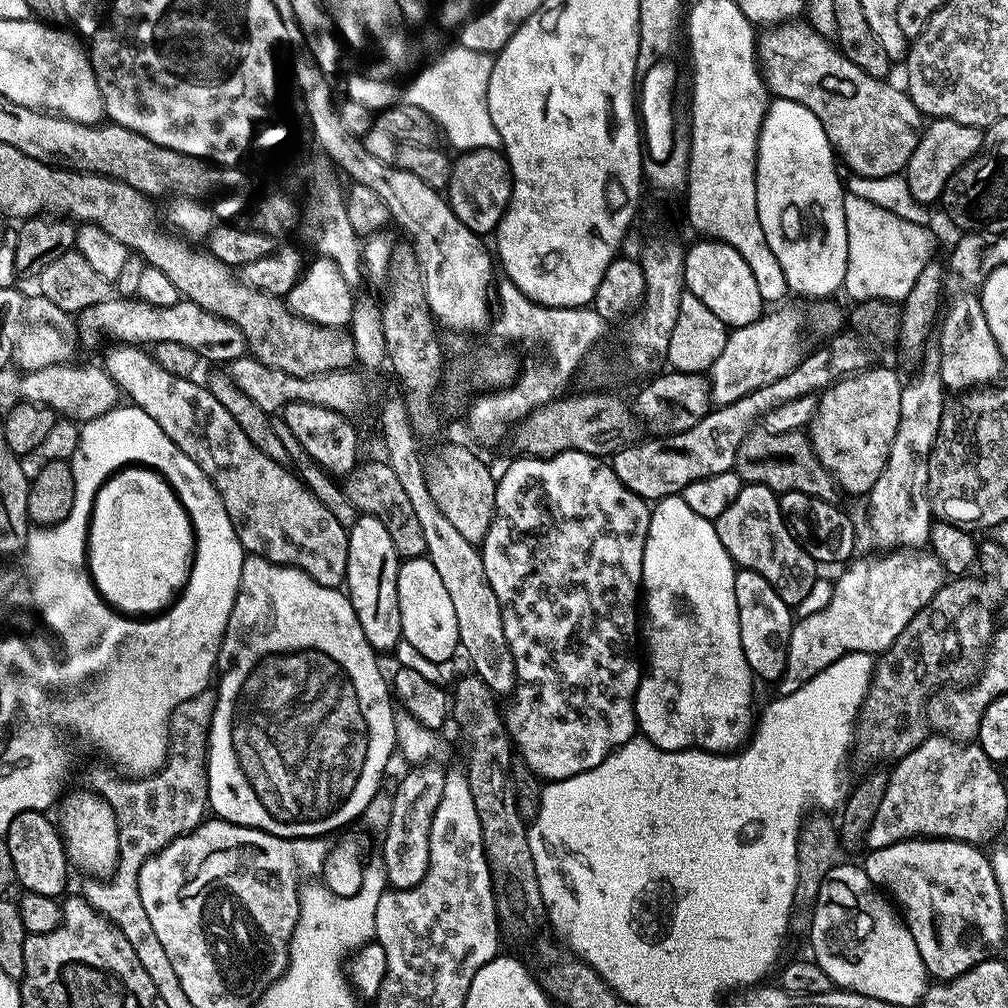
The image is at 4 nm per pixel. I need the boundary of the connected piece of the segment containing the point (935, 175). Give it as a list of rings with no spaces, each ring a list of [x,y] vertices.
[[[933,119],[924,129],[914,154],[904,171],[909,194],[917,204],[937,203],[949,178],[983,147],[983,131],[979,128],[958,126],[949,119]]]

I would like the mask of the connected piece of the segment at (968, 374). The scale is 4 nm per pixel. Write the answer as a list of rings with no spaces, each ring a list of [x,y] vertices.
[[[974,294],[963,296],[966,297],[956,301],[948,313],[943,313],[942,323],[938,328],[940,353],[944,363],[942,382],[949,393],[956,392],[955,394],[965,390],[976,390],[999,381],[1001,372],[1006,367],[1006,357],[1000,352],[998,343],[986,324],[979,297]]]

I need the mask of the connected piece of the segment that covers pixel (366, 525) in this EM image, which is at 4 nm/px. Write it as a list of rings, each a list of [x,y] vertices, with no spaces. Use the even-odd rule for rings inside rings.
[[[363,514],[355,517],[356,525],[351,525],[348,534],[348,578],[346,581],[346,595],[354,606],[354,614],[362,626],[362,634],[366,634],[366,642],[376,649],[377,653],[391,653],[402,639],[402,614],[398,610],[398,570],[402,563],[394,550],[394,542],[390,542],[390,530],[378,522],[376,516]]]

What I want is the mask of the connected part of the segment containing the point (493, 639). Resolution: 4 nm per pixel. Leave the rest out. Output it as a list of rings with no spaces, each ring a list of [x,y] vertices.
[[[403,395],[390,396],[383,402],[380,408],[380,430],[386,450],[385,461],[397,475],[398,482],[409,497],[414,514],[418,514],[418,522],[422,525],[422,535],[425,536],[428,547],[426,558],[434,566],[434,570],[438,570],[446,590],[450,593],[450,602],[458,617],[460,648],[472,663],[471,671],[497,697],[502,698],[507,692],[515,693],[517,683],[514,654],[510,654],[506,630],[502,630],[502,610],[498,594],[494,594],[494,586],[490,586],[490,578],[486,578],[481,549],[466,542],[466,538],[458,534],[454,522],[450,522],[450,518],[446,518],[442,510],[438,510],[437,502],[430,494],[424,458],[421,458],[418,450],[420,442],[412,428]]]

